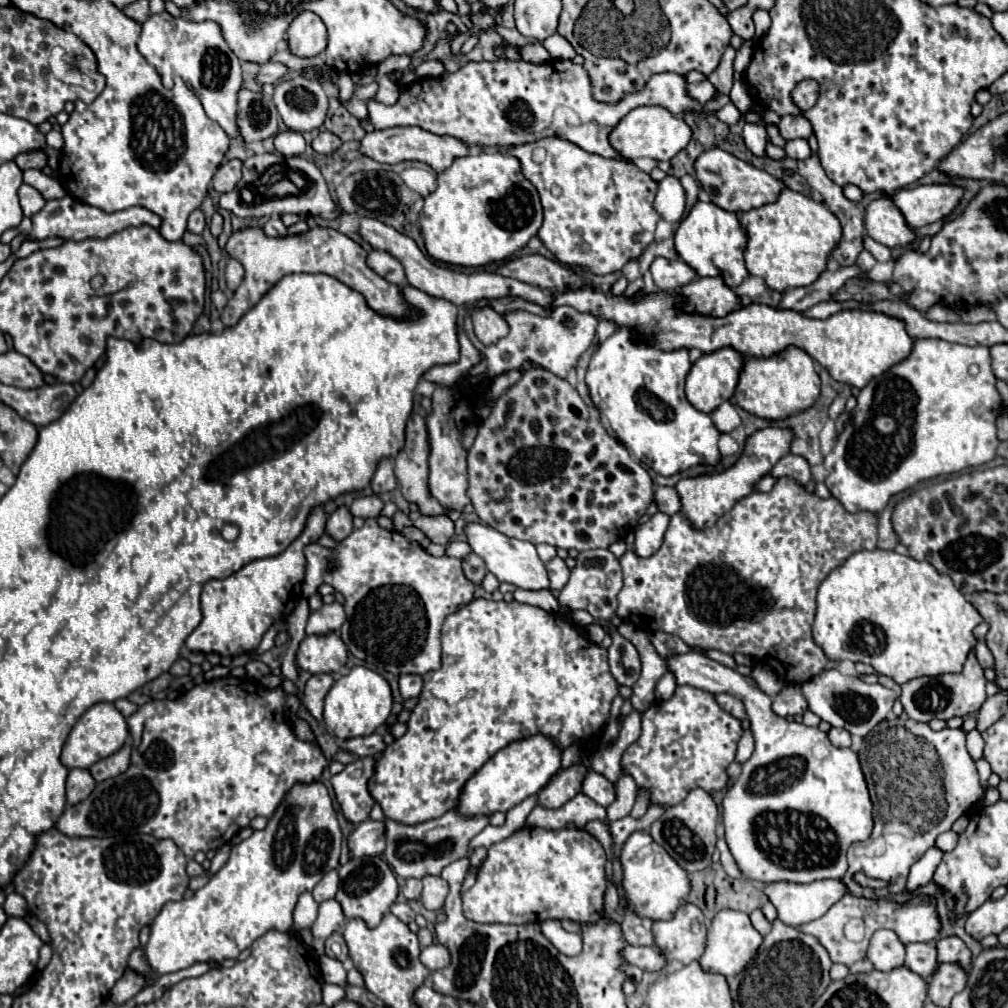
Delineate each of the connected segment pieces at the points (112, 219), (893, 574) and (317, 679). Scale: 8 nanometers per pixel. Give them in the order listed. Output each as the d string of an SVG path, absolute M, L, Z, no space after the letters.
M64 196L60 200L48 200L46 206L32 216L32 232L30 232L30 238L34 240L46 240L46 238L52 238L52 236L60 236L64 240L86 240L86 238L108 238L124 228L130 228L130 226L152 226L152 228L160 228L162 226L162 218L158 214L154 214L152 210L144 208L144 206L132 206L128 210L120 210L120 212L112 212L112 214L106 214L86 202L80 202L72 196Z
M862 550L852 554L842 566L838 566L818 588L818 610L816 610L816 620L812 624L812 636L814 642L826 652L830 660L852 660L852 662L864 662L864 654L868 654L868 664L884 676L890 676L898 686L920 678L920 676L942 676L942 674L958 674L964 668L964 662L968 660L970 652L976 648L976 636L974 628L982 622L980 612L964 598L964 594L954 586L950 576L940 574L936 568L932 568L928 562L918 562L910 556L900 556L894 550Z
M314 674L308 682L306 682L306 688L304 688L304 706L308 708L308 712L318 720L322 722L324 698L328 694L328 690L332 688L334 684L334 678L330 674Z

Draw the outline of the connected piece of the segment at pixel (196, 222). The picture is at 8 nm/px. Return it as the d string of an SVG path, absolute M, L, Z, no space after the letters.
M194 210L190 216L188 216L188 232L192 234L202 234L204 230L204 214L200 210Z

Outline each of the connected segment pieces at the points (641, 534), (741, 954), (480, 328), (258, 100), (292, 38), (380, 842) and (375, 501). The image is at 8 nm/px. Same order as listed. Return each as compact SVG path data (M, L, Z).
M656 512L652 518L648 518L648 522L644 522L638 530L636 530L636 538L632 544L632 550L636 556L640 558L650 558L654 552L658 552L658 548L664 542L664 532L668 528L670 516Z
M720 910L710 928L708 928L708 942L706 952L698 960L704 972L722 974L722 976L734 976L744 970L744 966L750 962L750 958L756 954L758 946L762 944L762 936L752 928L748 914L736 912L736 910Z
M474 306L470 310L470 318L474 324L474 334L484 346L494 344L508 334L508 326L504 318L490 306Z
M238 92L238 134L244 144L266 140L278 134L278 110L270 96L262 92Z
M302 12L288 28L288 48L300 58L322 54L326 50L326 40L324 22L312 12Z
M364 820L360 822L354 832L348 836L348 850L352 858L362 856L380 856L384 852L384 830L382 822Z
M372 494L372 496L360 496L360 498L356 498L352 502L350 512L354 516L360 516L360 518L378 518L382 506L384 506L384 502L376 494Z

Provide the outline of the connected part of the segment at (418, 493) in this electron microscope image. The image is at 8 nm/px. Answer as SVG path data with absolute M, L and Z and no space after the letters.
M410 414L408 422L406 422L406 444L404 448L398 452L398 456L394 458L394 472L396 478L400 482L400 490L404 494L404 498L408 502L416 502L420 512L424 516L438 516L438 514L446 514L450 520L458 520L460 512L456 510L448 510L444 508L434 496L430 496L430 492L426 490L426 474L428 474L428 434L426 434L426 424L424 418L420 414Z

